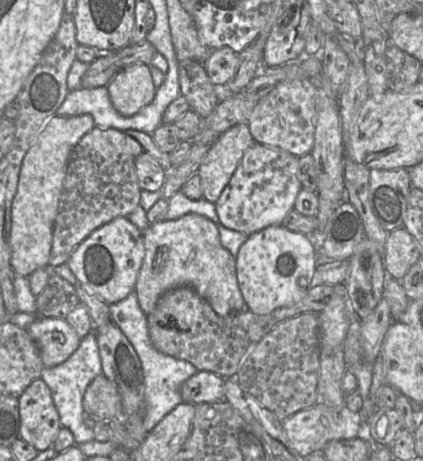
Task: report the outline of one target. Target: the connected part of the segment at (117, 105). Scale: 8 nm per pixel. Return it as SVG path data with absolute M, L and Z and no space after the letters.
M133 63L115 74L107 85L114 108L123 116L133 116L152 102L157 88L145 63Z

